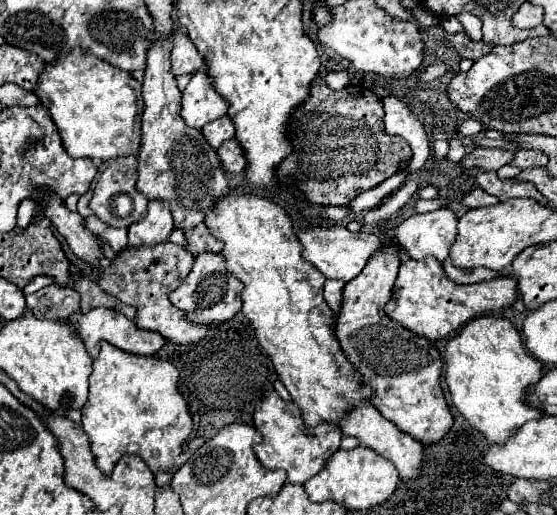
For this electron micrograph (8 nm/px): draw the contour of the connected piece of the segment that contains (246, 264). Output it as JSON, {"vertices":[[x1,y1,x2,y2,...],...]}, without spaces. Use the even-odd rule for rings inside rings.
{"vertices":[[243,192,229,194,217,204,205,218,205,224,225,242,223,256,227,270,245,284,241,310,251,320,257,340,271,356,283,386,301,408,307,428,323,422,339,426,341,422,343,434,359,438,361,446,391,460,405,484,417,480,425,466,423,444,401,432,375,406,367,406,373,400,373,390,363,384,361,374,339,348,335,338,337,316,323,298,325,276,301,256,301,242,285,210,271,200]]}

